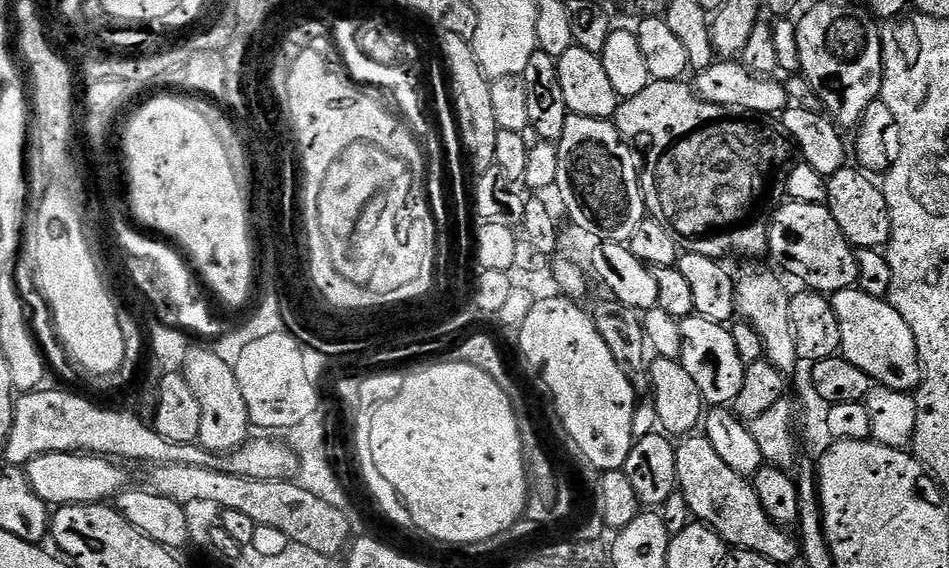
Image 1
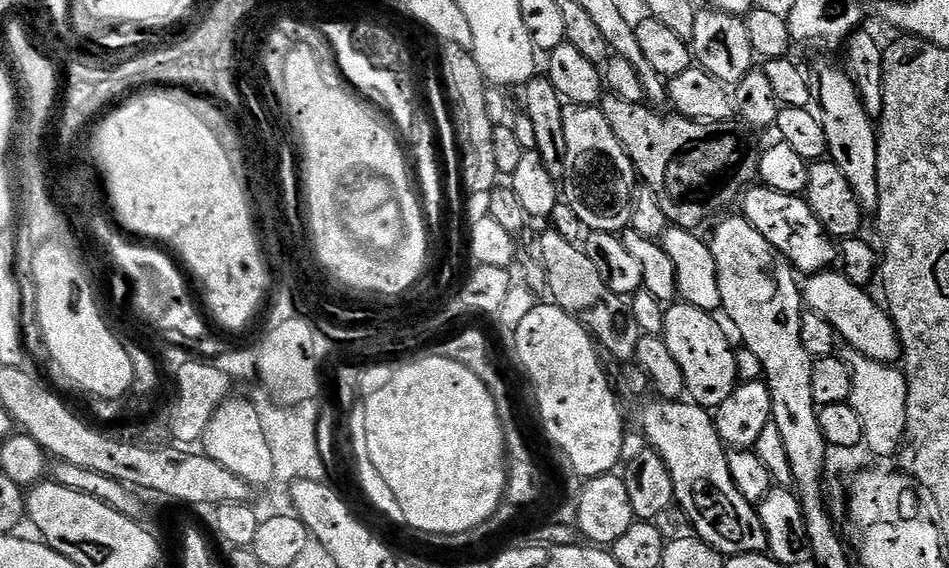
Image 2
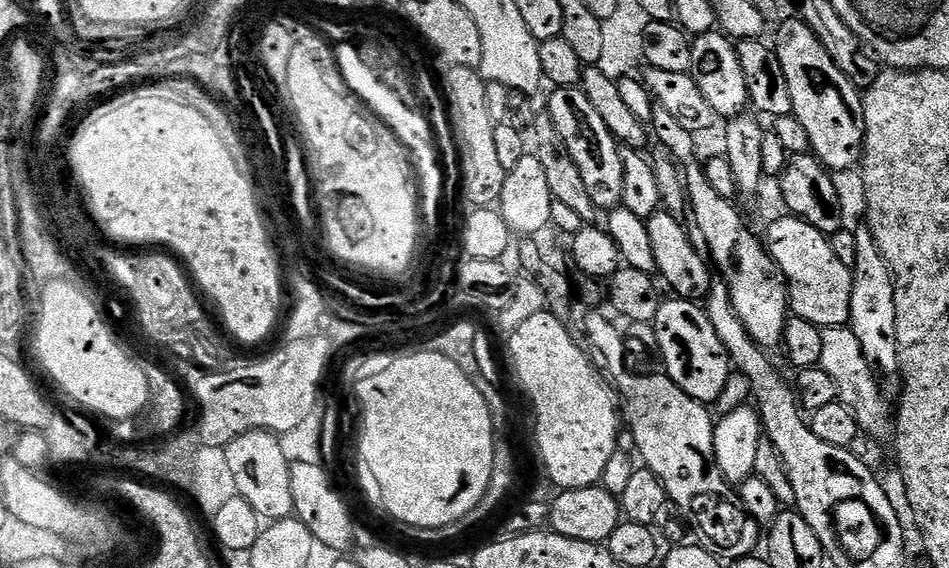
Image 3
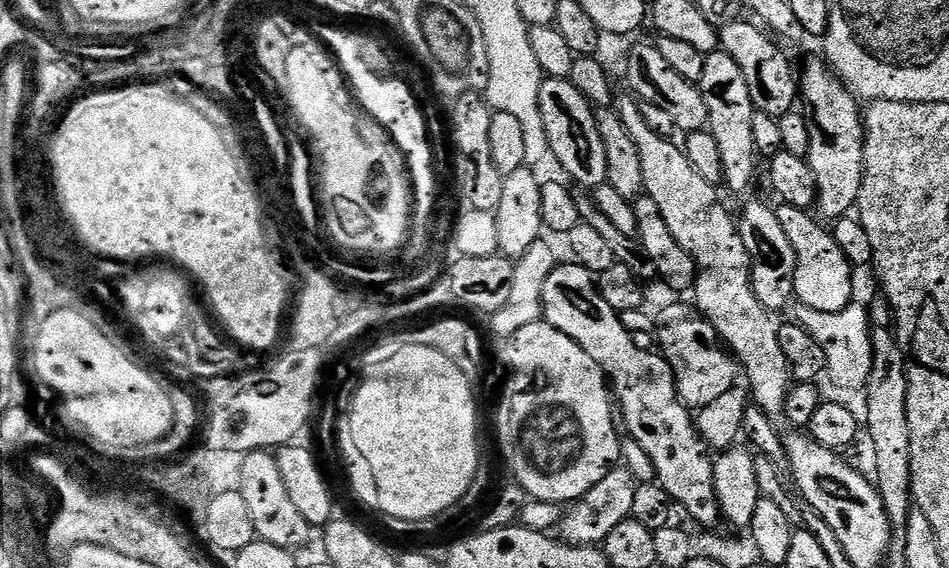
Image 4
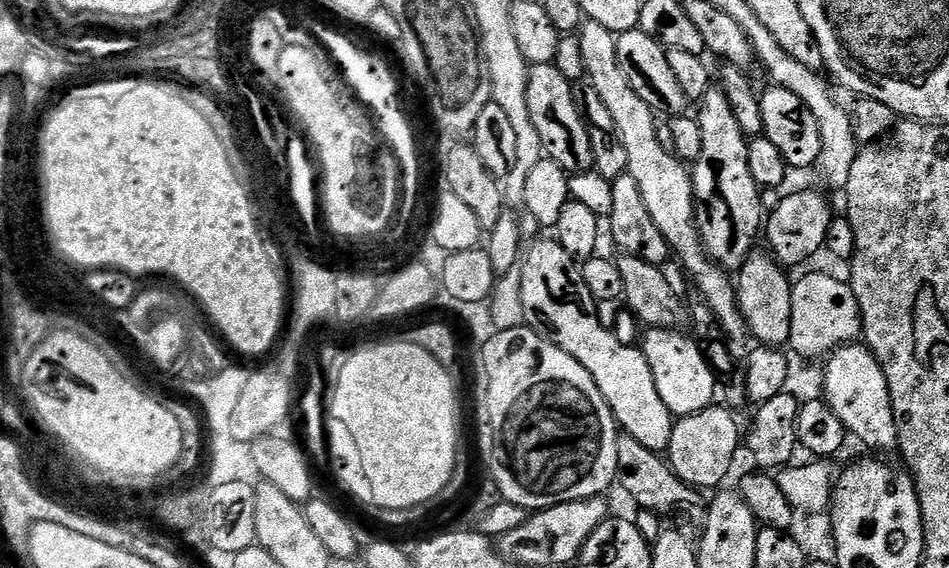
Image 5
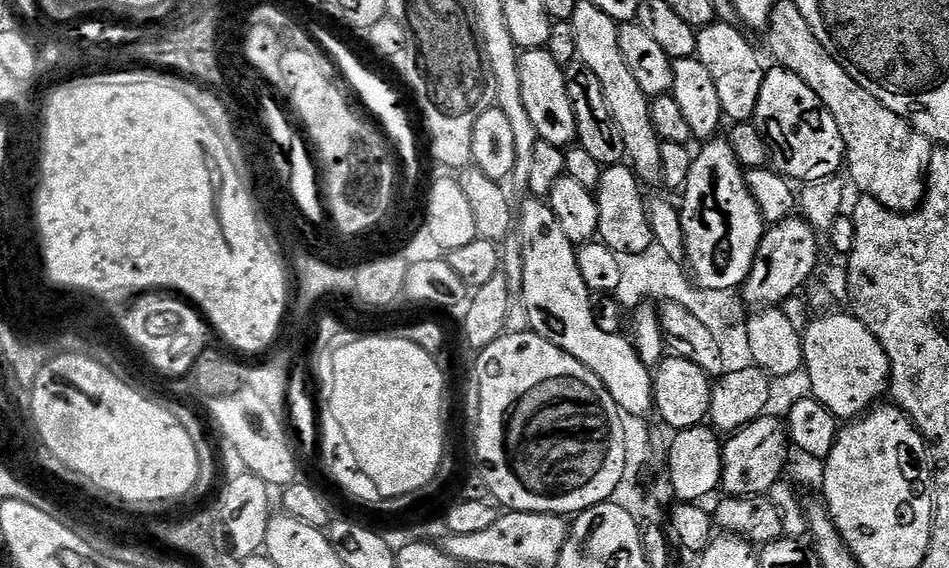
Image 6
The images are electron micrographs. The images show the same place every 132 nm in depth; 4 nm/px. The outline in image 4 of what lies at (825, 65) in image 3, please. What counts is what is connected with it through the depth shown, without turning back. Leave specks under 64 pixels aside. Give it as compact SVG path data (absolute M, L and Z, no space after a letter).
M821 64L805 66L804 77L801 75L798 80L798 96L802 104L804 100L802 115L810 134L810 150L806 159L816 183L814 208L828 222L835 222L847 217L860 197L860 183L864 177L864 130L861 109L856 109L857 97Z

